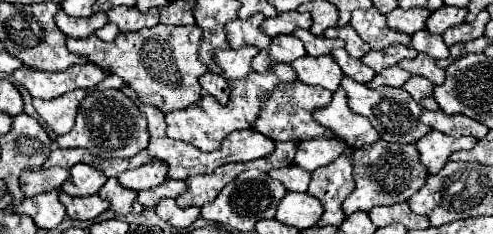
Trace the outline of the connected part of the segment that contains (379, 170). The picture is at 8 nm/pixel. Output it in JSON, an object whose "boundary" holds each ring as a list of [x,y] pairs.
{"boundary":[[[377,140],[371,146],[355,148],[353,152],[353,178],[355,190],[343,202],[345,214],[353,214],[357,210],[369,212],[373,206],[391,206],[399,202],[407,202],[427,178],[427,168],[419,164],[419,152],[411,144],[391,144],[385,140]]]}

